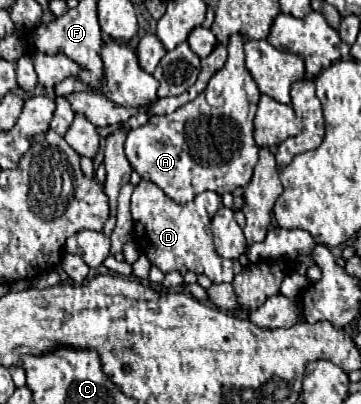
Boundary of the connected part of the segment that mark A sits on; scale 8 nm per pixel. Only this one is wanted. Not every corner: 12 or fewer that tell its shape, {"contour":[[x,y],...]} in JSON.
{"contour":[[244,36],[206,90],[128,132],[176,204],[234,192],[258,162]]}

